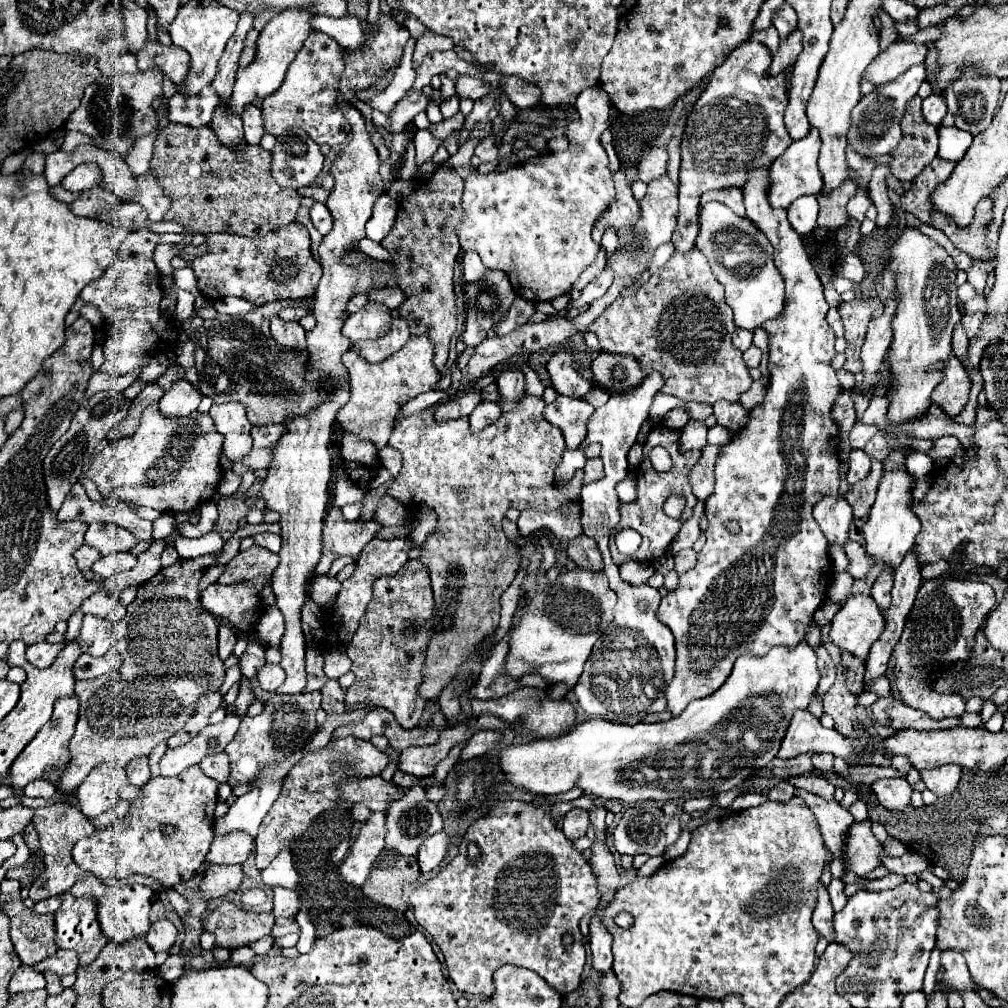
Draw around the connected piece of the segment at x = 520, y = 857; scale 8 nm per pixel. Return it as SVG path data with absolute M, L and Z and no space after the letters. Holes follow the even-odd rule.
M503 801L497 807L493 807L485 817L477 819L467 833L463 835L463 841L459 845L459 853L449 861L449 865L445 865L443 871L439 871L437 877L429 879L427 883L415 887L411 891L411 905L415 909L415 919L421 927L427 929L427 933L433 937L433 941L439 945L443 957L445 957L445 965L449 969L449 977L451 981L457 985L459 991L463 993L473 993L473 995L483 995L483 997L491 997L495 993L495 985L493 985L493 973L495 969L499 969L501 965L521 965L525 969L535 971L537 975L541 975L549 985L553 985L557 989L559 995L569 995L571 991L575 991L581 983L581 973L583 973L583 965L585 965L585 947L581 943L581 931L579 931L579 921L593 911L599 905L599 889L595 885L595 873L591 873L591 863L583 857L581 851L577 851L573 847L573 843L563 835L563 831L557 827L555 819L551 817L551 805L531 805L525 801ZM475 843L481 851L481 855L475 861L467 859L467 845ZM569 933L573 937L573 945L571 947L563 947L563 935Z

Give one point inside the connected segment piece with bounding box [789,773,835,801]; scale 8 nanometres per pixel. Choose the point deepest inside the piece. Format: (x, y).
(817, 784)

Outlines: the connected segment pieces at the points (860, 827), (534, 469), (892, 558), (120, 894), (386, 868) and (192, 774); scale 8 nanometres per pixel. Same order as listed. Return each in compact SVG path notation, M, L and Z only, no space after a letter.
M855 821L851 833L847 833L847 849L843 849L843 863L851 873L865 877L875 867L879 867L881 843L871 831L871 821Z
M527 395L511 413L503 413L479 435L471 435L467 417L437 423L433 417L437 407L439 405L427 407L411 417L399 417L387 443L389 447L395 447L403 453L403 467L399 477L391 485L389 495L409 507L427 505L435 509L439 519L439 529L429 535L427 541L421 545L423 553L419 557L431 573L431 587L435 593L435 625L431 633L431 643L427 647L427 659L423 665L425 681L419 687L421 697L425 697L427 701L433 701L443 691L443 687L459 671L465 669L471 649L475 649L475 645L483 637L491 635L499 625L499 597L519 571L519 549L515 549L515 545L505 537L501 527L507 509L515 507L519 511L553 511L561 503L580 497L584 474L583 469L579 469L565 489L553 487L555 467L561 461L565 441L559 429L555 429L555 425L543 419L541 413L545 403L541 397Z
M901 429L887 431L887 433L893 435L899 443L903 443L905 449L891 451L889 457L885 459L885 463L887 463L885 475L883 475L883 479L879 483L879 489L877 489L877 501L871 507L867 523L863 525L863 537L865 537L865 553L867 555L871 555L875 561L881 561L885 567L897 569L901 565L901 561L905 559L905 555L913 549L915 537L917 537L917 533L921 529L921 523L915 517L915 513L911 511L913 477L903 467L905 459L907 459L907 453L913 451L911 449L911 437L907 433L903 433Z
M87 877L83 881L79 881L77 885L73 885L71 889L73 895L95 895L97 903L99 903L99 921L103 925L103 931L107 935L109 941L113 941L115 945L123 945L135 937L143 937L149 927L149 913L151 913L151 901L153 901L153 889L145 887L145 885L125 885L121 889L115 887L107 887L103 885L97 877Z
M385 849L375 859L375 865L361 889L367 899L405 913L407 903L403 901L403 887L417 881L419 875L421 873L415 857Z
M199 765L187 767L175 777L157 777L143 787L143 795L131 803L131 825L125 831L109 825L75 843L75 863L97 877L127 879L129 875L147 875L167 887L189 881L205 861L213 841L213 821L217 803L217 781L207 777Z

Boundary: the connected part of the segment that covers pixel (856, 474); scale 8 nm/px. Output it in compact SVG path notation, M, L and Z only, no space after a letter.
M859 449L851 451L851 453L849 453L847 483L849 483L849 485L855 485L857 481L865 479L867 473L869 473L869 469L871 469L871 459L869 459L869 455L867 455L865 451L859 451Z

